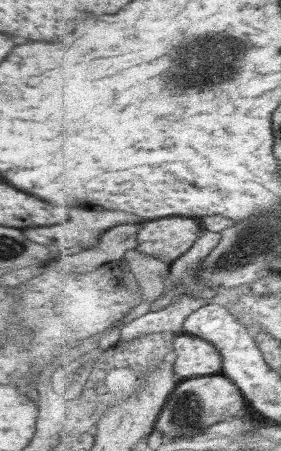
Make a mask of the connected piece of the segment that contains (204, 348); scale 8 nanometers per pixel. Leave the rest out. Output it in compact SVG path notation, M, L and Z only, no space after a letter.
M182 333L174 341L176 373L184 379L214 376L224 368L223 353L211 341Z

